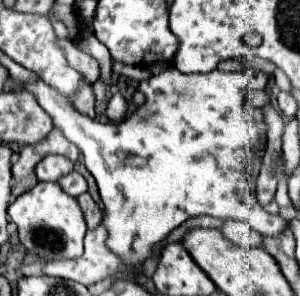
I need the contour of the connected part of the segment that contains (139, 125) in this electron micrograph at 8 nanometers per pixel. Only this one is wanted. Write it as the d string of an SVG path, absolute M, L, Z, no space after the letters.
M170 66L162 74L150 76L138 84L136 90L146 96L146 102L120 124L100 124L98 120L80 114L68 96L60 96L56 88L42 80L20 84L18 92L32 92L38 104L52 116L54 126L58 126L64 136L80 148L84 164L96 178L100 198L104 202L104 224L108 228L106 244L124 260L126 268L140 268L142 262L152 256L154 244L164 240L186 220L202 214L214 218L238 218L236 206L242 204L244 194L248 192L250 198L256 196L256 176L244 172L242 164L248 164L248 160L260 152L260 146L266 140L266 122L262 110L246 108L246 95L264 90L268 81L266 73L252 68L232 74L220 70L212 70L208 74L182 74Z

